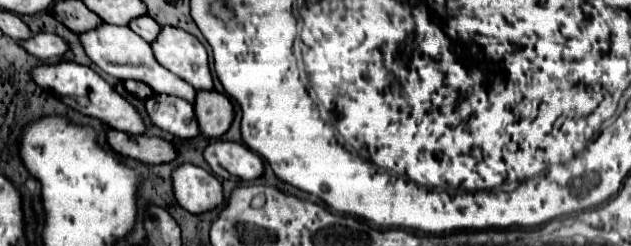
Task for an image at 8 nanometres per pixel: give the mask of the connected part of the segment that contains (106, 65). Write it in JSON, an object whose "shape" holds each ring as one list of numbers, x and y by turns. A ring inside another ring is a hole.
{"shape":[[99,23,97,27,93,27,91,31,85,31,79,35,79,41,87,53,87,57,105,73,117,77,117,79,135,79,141,83,147,83,155,93,167,93,167,95,175,95,181,97,189,103,193,103,195,99,195,89,185,83,183,79,179,79,177,75,173,75,171,71,167,71,165,67,161,67,151,51,151,45,145,43,141,37,137,37,129,27,121,27,121,25,109,25,109,23]]}

